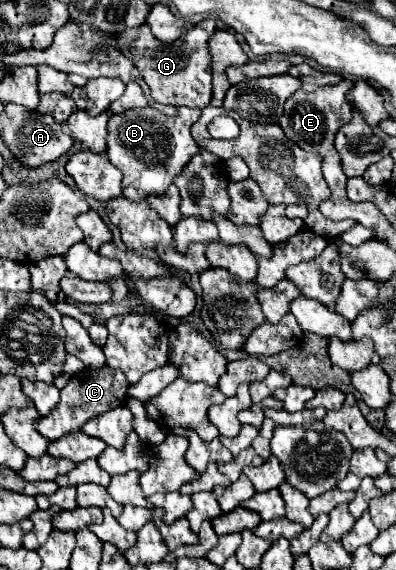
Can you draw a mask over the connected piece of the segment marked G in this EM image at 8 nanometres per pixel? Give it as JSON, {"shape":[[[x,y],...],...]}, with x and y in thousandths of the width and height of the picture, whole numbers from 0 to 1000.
{"shape":[[[515,33],[434,79],[389,68],[374,44],[313,51],[308,58],[273,65],[268,72],[288,86],[298,86],[313,100],[333,104],[333,111],[343,111],[348,125],[359,128],[364,142],[384,160],[389,177],[414,184],[470,184],[515,191],[535,170],[535,153],[530,153],[535,128],[530,128],[530,96],[520,75],[540,61],[540,54],[545,54],[545,37]]]}

